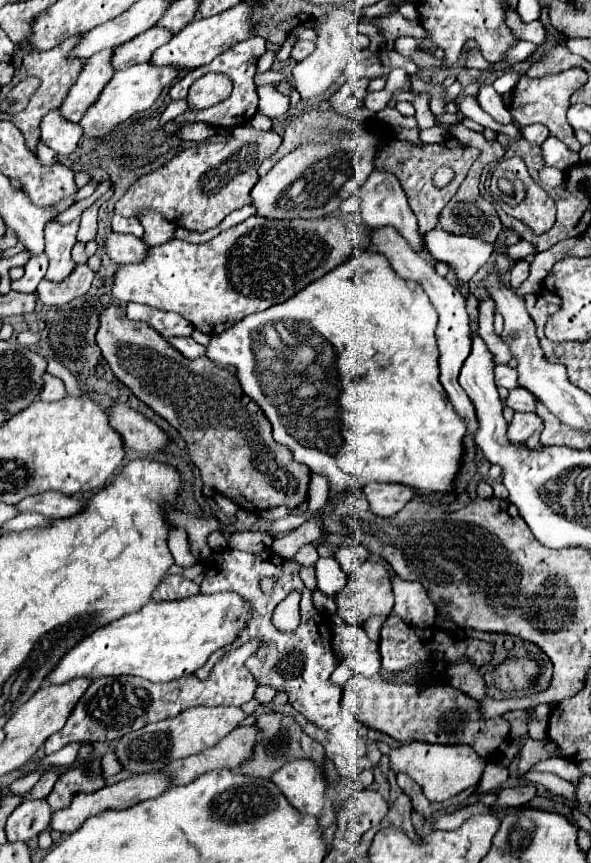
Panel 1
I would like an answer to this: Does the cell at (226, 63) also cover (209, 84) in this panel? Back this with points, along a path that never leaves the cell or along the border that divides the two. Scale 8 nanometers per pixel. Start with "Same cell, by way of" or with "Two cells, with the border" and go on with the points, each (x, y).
Two cells, with the border (187, 100), (190, 87), (200, 77), (207, 74), (225, 75), (233, 83), (232, 94), (222, 103), (202, 111)

